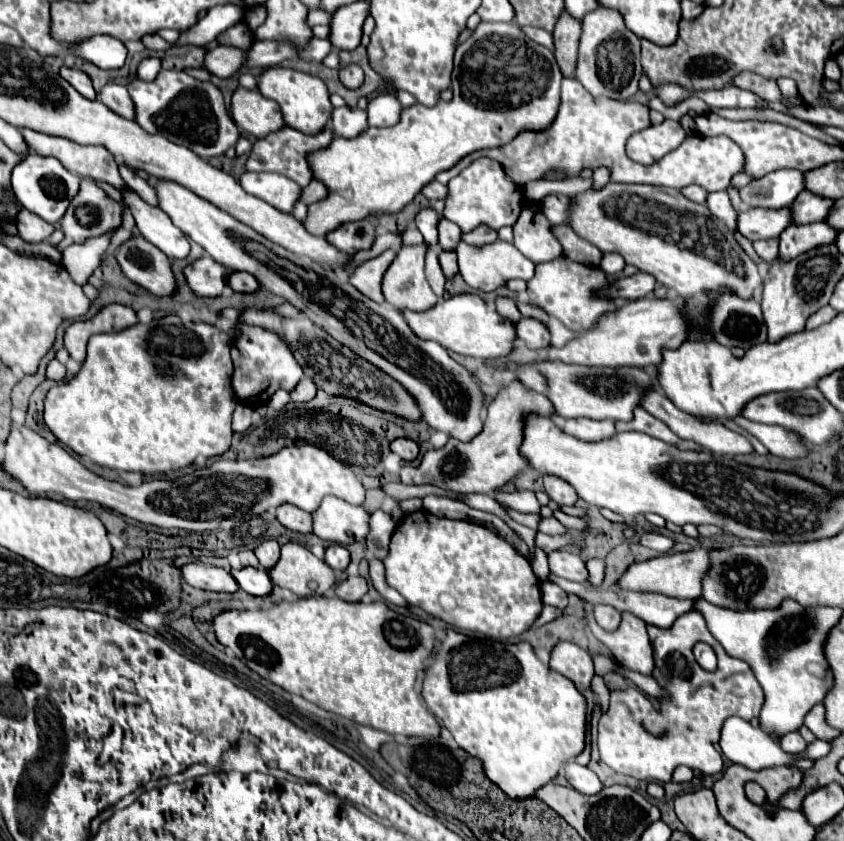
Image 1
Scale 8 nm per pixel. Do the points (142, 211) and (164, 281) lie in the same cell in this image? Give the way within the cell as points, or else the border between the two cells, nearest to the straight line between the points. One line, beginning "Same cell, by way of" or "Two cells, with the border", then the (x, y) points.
Two cells, with the border (138, 235), (140, 237), (145, 238), (145, 240), (151, 242), (151, 244), (157, 246), (157, 248), (160, 248), (169, 257), (169, 260), (172, 263)

